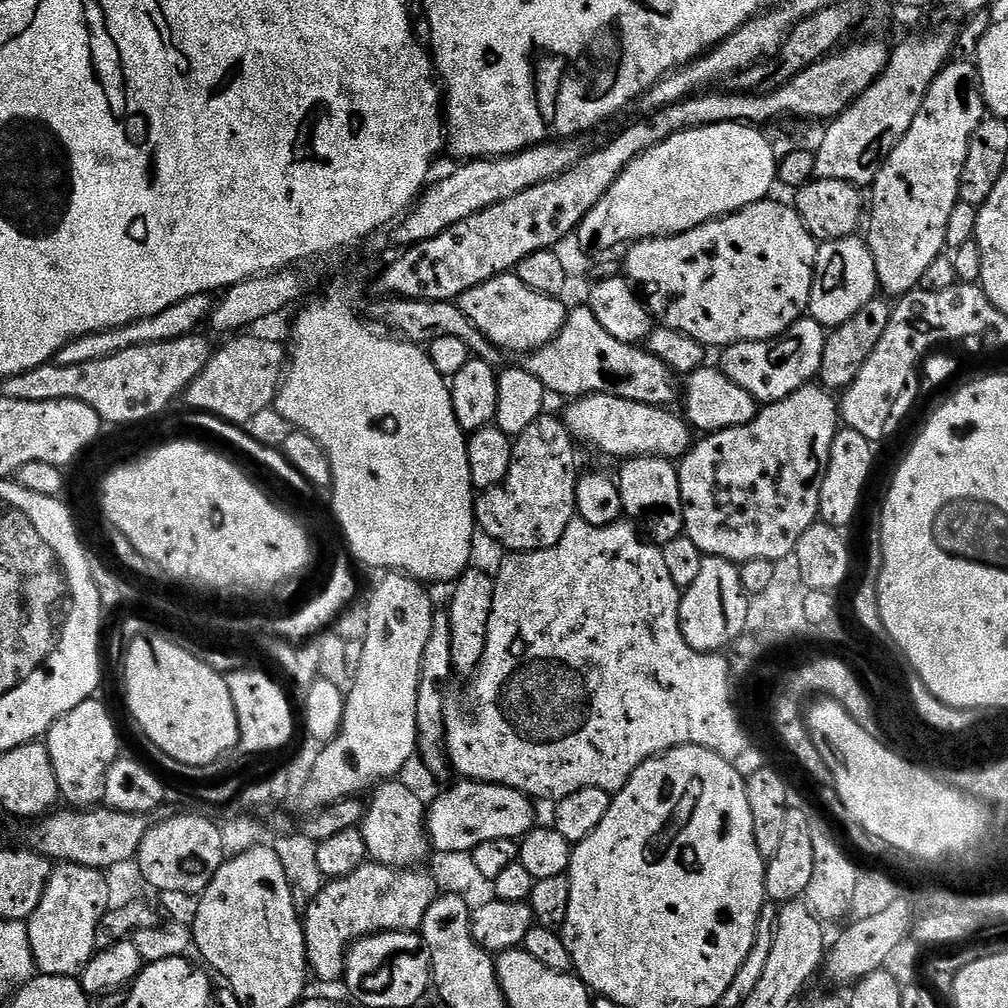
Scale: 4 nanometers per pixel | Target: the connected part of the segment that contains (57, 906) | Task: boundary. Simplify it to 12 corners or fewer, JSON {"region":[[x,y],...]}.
{"region":[[57,863],[26,921],[36,972],[80,977],[107,912],[101,869]]}

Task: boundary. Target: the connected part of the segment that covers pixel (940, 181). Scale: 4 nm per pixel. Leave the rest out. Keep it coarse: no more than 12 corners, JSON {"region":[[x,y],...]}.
{"region":[[975,63],[945,64],[872,191],[877,285],[919,289],[945,251],[986,119]]}

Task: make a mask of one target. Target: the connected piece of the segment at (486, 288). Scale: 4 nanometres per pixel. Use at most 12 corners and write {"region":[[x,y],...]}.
{"region":[[505,274],[466,290],[462,314],[508,354],[541,348],[569,305]]}

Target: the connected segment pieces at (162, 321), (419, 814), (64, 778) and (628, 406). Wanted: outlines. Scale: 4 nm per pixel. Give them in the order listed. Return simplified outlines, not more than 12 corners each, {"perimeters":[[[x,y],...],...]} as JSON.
{"perimeters":[[[209,293],[160,314],[79,336],[58,365],[80,365],[136,345],[191,335],[209,319]],[[400,782],[371,793],[360,833],[391,868],[430,853],[426,804]],[[100,698],[49,726],[61,797],[99,805],[120,736]],[[597,392],[562,419],[573,441],[608,456],[691,450],[687,419]]]}

